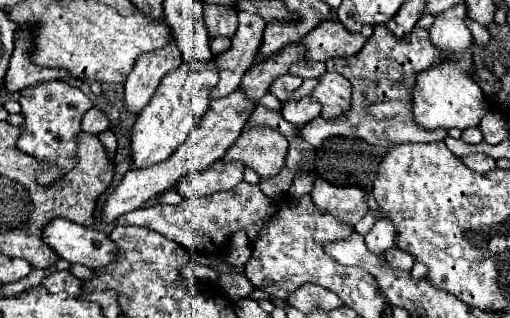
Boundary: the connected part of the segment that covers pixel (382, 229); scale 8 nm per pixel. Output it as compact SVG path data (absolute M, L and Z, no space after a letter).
M388 218L378 220L364 238L366 238L366 246L368 246L378 258L384 258L384 252L386 252L388 248L396 246L396 226L394 226L392 220L388 220Z

